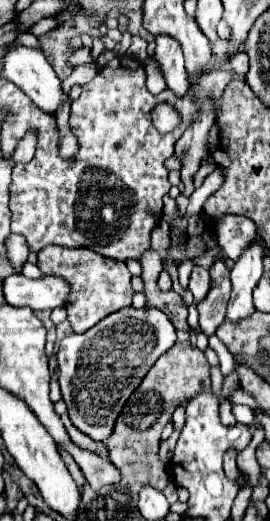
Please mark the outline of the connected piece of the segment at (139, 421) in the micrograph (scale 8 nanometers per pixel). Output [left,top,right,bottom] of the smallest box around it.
[107,334,211,490]

